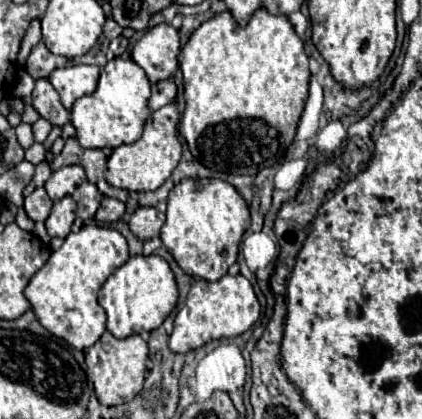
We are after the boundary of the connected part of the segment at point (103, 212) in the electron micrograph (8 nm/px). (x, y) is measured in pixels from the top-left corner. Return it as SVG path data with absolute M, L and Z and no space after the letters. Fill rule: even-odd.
M105 196L105 198L101 200L101 206L99 206L97 214L95 214L95 220L109 224L109 222L119 220L119 218L123 216L123 212L125 212L125 204L123 204L121 200L117 200L117 198L107 198L107 196Z

